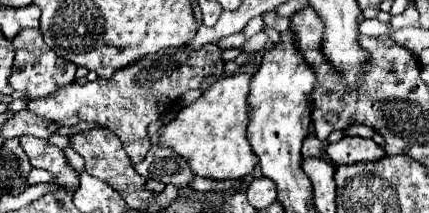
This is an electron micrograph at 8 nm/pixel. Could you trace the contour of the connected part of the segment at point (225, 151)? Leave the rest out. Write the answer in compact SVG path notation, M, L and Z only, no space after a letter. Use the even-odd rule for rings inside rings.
M245 73L215 81L195 103L183 107L169 125L159 129L159 145L181 155L189 163L193 175L217 181L249 175L257 163L257 155L247 141L249 81L251 75Z

